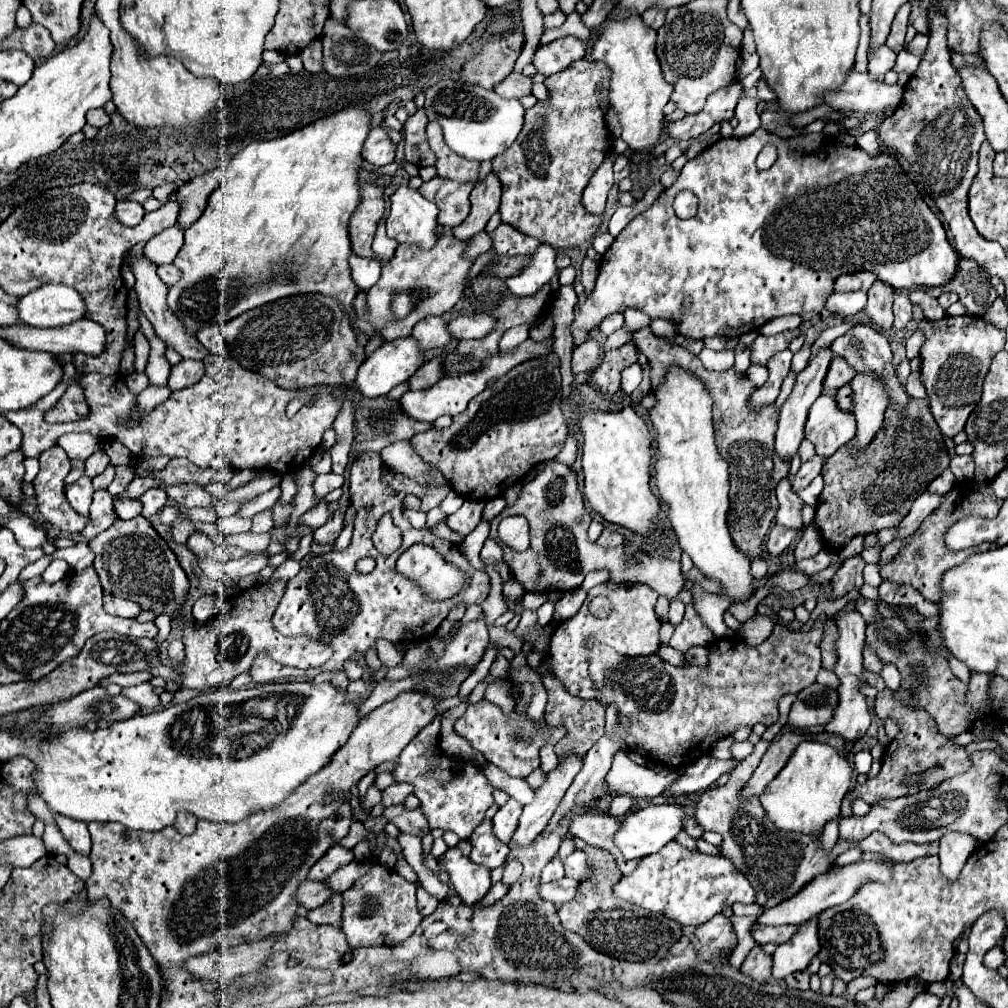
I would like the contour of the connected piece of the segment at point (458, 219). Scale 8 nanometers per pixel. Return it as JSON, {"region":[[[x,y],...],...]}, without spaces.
{"region":[[[432,178],[428,182],[424,182],[418,192],[434,202],[440,210],[438,214],[438,224],[446,226],[446,228],[454,228],[458,224],[462,224],[470,212],[470,182],[454,182],[454,180],[446,180],[446,178]]]}

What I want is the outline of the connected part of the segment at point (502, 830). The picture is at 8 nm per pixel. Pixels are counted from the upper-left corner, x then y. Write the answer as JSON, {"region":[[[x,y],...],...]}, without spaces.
{"region":[[[508,800],[506,806],[502,806],[496,816],[494,816],[494,834],[504,842],[508,844],[512,840],[512,834],[516,832],[516,826],[518,826],[518,818],[522,814],[522,804],[518,804],[516,800]]]}

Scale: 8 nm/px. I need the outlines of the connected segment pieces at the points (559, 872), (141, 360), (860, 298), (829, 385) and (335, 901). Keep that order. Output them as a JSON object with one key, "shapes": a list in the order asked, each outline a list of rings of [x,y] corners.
{"shapes":[[[[556,856],[556,858],[552,858],[552,860],[544,866],[542,876],[540,876],[540,882],[544,884],[544,882],[554,882],[554,880],[560,880],[560,878],[564,878],[564,866],[562,866],[560,858]]],[[[138,330],[134,334],[134,352],[136,352],[136,360],[134,360],[134,366],[136,366],[136,372],[138,370],[144,370],[146,362],[148,362],[148,352],[150,352],[150,344],[146,340],[146,336]]],[[[832,292],[826,298],[824,308],[832,314],[840,314],[844,318],[852,318],[856,312],[864,310],[866,306],[866,292]]],[[[834,356],[832,364],[830,364],[830,370],[828,370],[826,378],[824,378],[824,390],[838,390],[844,384],[850,384],[852,378],[854,378],[852,368],[844,362],[844,358]]],[[[332,894],[330,900],[320,906],[314,908],[306,914],[306,918],[314,924],[332,924],[332,926],[340,926],[342,922],[342,896],[340,894]]]]}

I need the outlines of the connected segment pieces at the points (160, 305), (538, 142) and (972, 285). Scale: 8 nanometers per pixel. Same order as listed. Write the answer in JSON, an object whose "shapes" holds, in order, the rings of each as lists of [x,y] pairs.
{"shapes":[[[[146,256],[142,258],[130,258],[130,266],[132,266],[132,274],[136,276],[136,292],[138,292],[138,300],[140,300],[140,308],[144,312],[144,316],[152,322],[156,334],[168,344],[172,346],[174,350],[178,350],[182,354],[182,358],[192,358],[192,360],[202,360],[206,350],[204,346],[192,338],[190,334],[184,334],[184,326],[180,326],[180,322],[176,320],[176,316],[168,310],[168,304],[166,304],[166,294],[168,294],[168,286],[158,278],[156,274],[156,264],[150,262]]],[[[578,60],[544,80],[552,94],[550,100],[526,110],[522,132],[510,148],[491,161],[492,171],[502,184],[498,210],[502,222],[562,250],[590,242],[602,228],[604,216],[590,214],[584,208],[582,192],[608,150],[612,150],[610,132],[596,94],[596,90],[602,90],[608,98],[610,76],[612,72],[604,62]]],[[[960,256],[956,274],[948,284],[938,288],[922,288],[922,290],[928,292],[932,298],[944,292],[956,292],[960,296],[960,302],[968,308],[968,314],[974,316],[982,316],[998,296],[990,284],[990,274],[984,268],[980,268],[974,260],[964,256]]]]}

